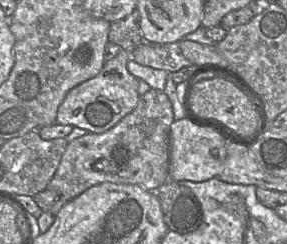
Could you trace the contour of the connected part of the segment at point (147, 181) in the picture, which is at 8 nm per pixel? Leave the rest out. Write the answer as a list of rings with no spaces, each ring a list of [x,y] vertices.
[[[151,88],[140,96],[136,108],[111,129],[100,134],[89,132],[69,142],[47,188],[68,200],[104,182],[136,184],[155,192],[169,180],[170,132],[174,121],[168,96]]]

